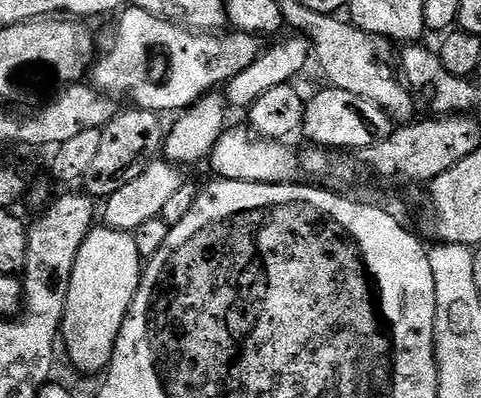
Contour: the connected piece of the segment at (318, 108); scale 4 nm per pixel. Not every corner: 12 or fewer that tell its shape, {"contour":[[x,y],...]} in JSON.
{"contour":[[325,86],[301,131],[327,150],[365,150],[396,124],[376,102]]}

